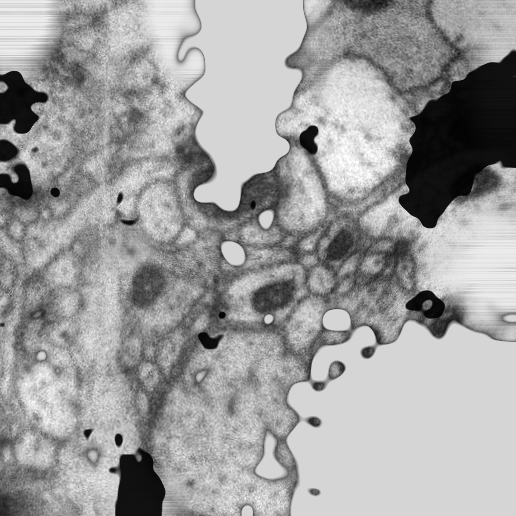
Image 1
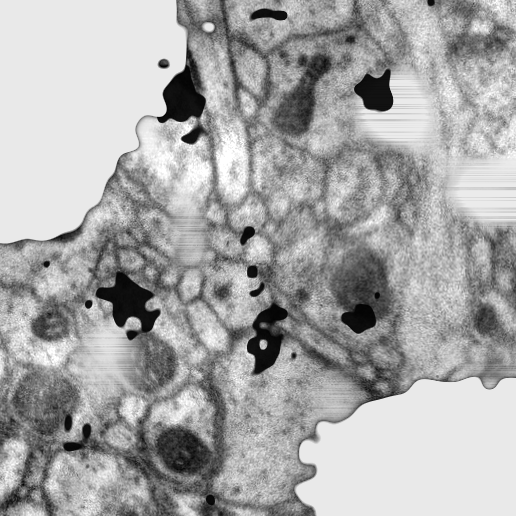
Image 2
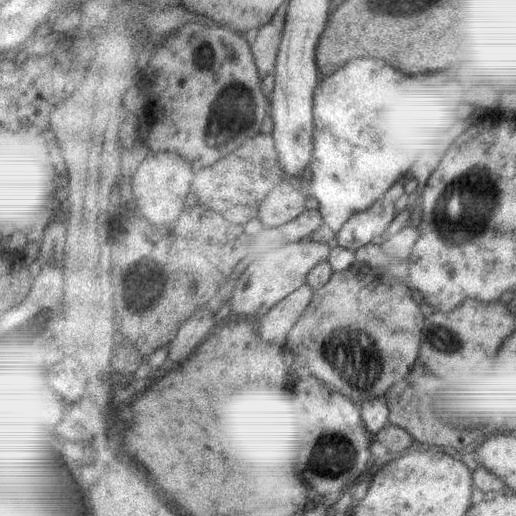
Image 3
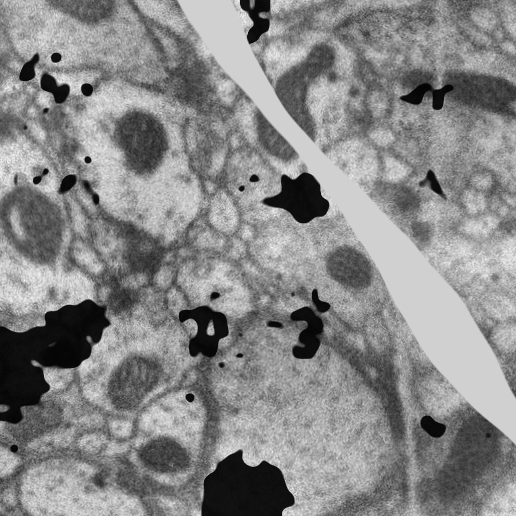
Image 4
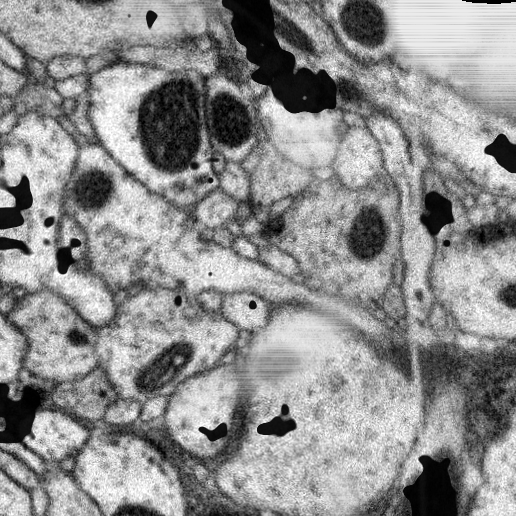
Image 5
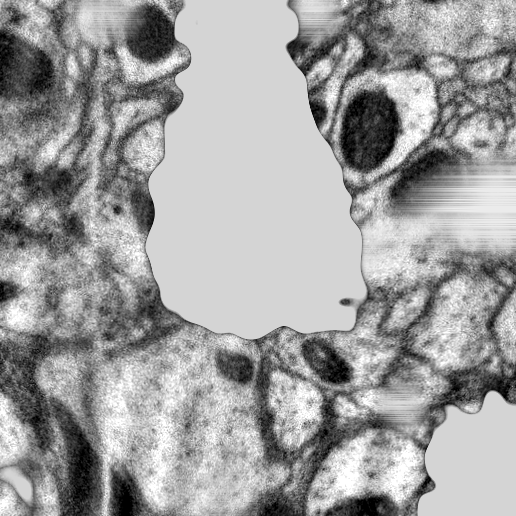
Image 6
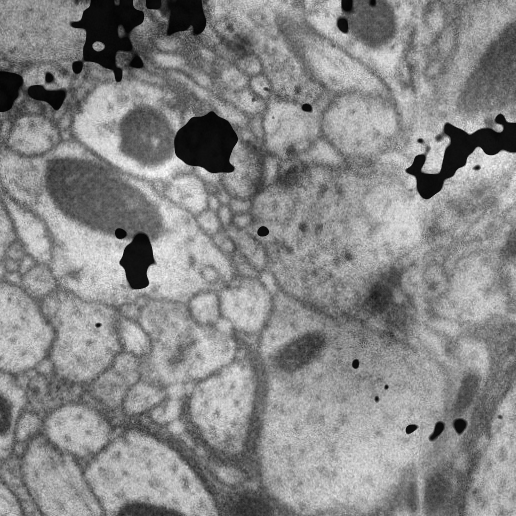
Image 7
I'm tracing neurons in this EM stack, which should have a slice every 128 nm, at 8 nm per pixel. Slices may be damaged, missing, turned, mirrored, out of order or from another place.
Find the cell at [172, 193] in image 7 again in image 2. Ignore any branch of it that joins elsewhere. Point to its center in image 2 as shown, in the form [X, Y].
[252, 248]

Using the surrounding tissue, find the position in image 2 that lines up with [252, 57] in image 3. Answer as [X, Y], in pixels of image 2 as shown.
[260, 66]

